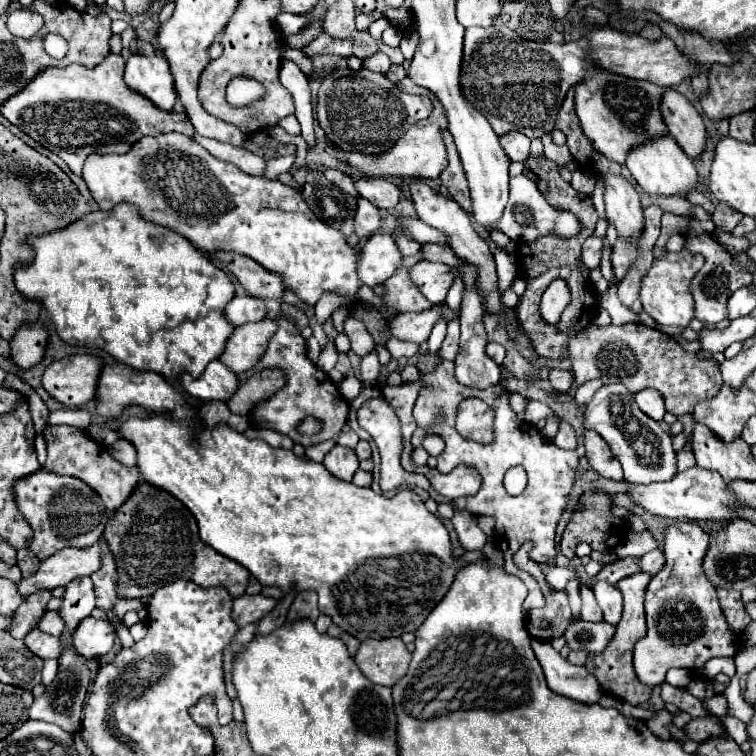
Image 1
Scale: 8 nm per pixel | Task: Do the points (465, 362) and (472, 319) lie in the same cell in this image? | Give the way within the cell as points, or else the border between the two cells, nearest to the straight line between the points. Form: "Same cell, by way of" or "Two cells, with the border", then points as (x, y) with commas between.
Same cell, by way of (463, 344)

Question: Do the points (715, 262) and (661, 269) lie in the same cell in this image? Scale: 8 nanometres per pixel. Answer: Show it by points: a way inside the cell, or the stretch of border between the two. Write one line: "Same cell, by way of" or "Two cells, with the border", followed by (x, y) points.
Two cells, with the border (685, 249), (701, 254), (705, 258), (704, 267), (696, 274), (691, 283), (691, 293), (695, 302), (695, 317)

